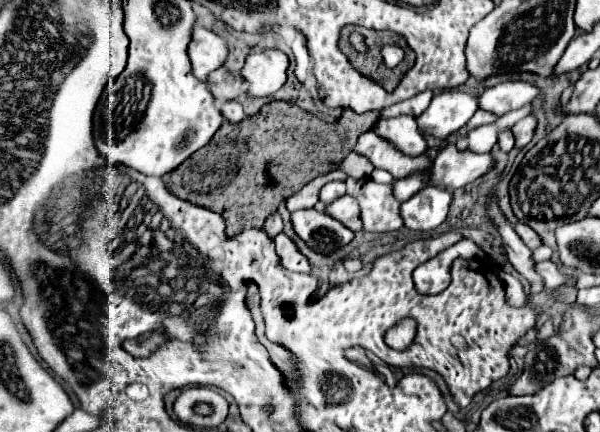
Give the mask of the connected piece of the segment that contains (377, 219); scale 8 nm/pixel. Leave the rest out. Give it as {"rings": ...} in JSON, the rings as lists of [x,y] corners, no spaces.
{"rings":[[[347,178],[345,184],[347,184],[347,194],[359,202],[363,230],[383,234],[399,230],[403,226],[403,220],[399,216],[401,202],[393,198],[389,186],[371,182],[367,178],[361,180]]]}

